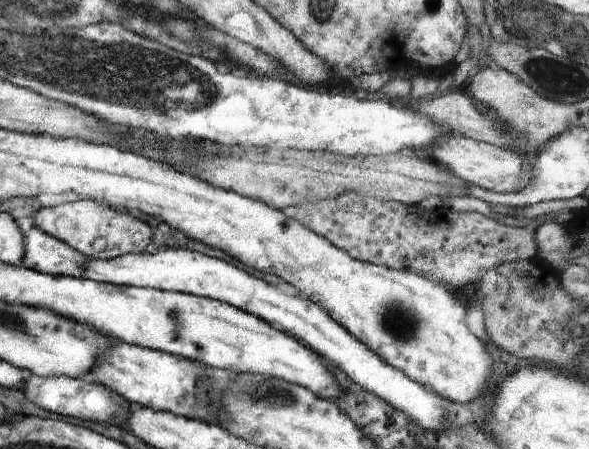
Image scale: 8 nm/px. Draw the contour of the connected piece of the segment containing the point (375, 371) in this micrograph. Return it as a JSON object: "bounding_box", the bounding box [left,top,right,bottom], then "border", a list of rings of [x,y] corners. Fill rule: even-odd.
{"bounding_box":[83,247,451,431],"border":[[[169,247],[155,249],[149,253],[127,253],[114,259],[90,259],[83,269],[83,279],[99,283],[109,283],[117,286],[136,286],[139,288],[154,288],[173,292],[189,293],[216,301],[226,302],[236,309],[245,310],[254,317],[262,318],[278,330],[290,334],[305,343],[321,358],[337,365],[343,373],[365,391],[387,401],[391,407],[403,411],[415,425],[425,425],[427,429],[439,431],[443,425],[449,425],[451,416],[445,411],[443,397],[440,397],[414,381],[407,373],[389,365],[387,361],[371,351],[363,341],[359,341],[353,333],[334,321],[317,303],[305,297],[296,297],[285,293],[283,289],[275,289],[267,281],[247,273],[241,267],[231,265],[222,258],[208,257],[206,254],[191,249]],[[431,392],[431,395],[429,395]]]}

